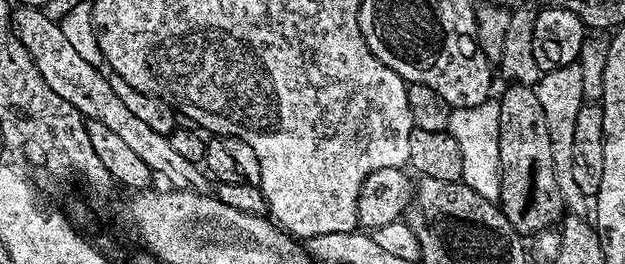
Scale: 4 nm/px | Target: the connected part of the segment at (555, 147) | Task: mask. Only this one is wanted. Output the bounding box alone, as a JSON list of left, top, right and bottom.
[534,64,590,214]

